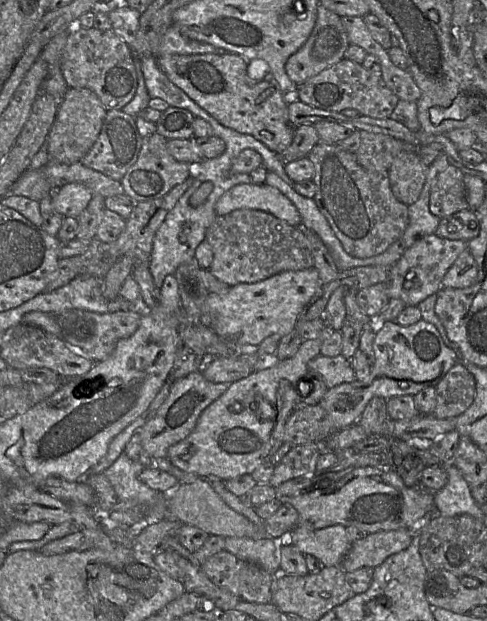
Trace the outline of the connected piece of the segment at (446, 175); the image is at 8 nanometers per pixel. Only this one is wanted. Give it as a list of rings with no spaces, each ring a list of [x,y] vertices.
[[[449,165],[437,177],[430,192],[430,211],[442,218],[469,208],[465,173],[454,165]]]

